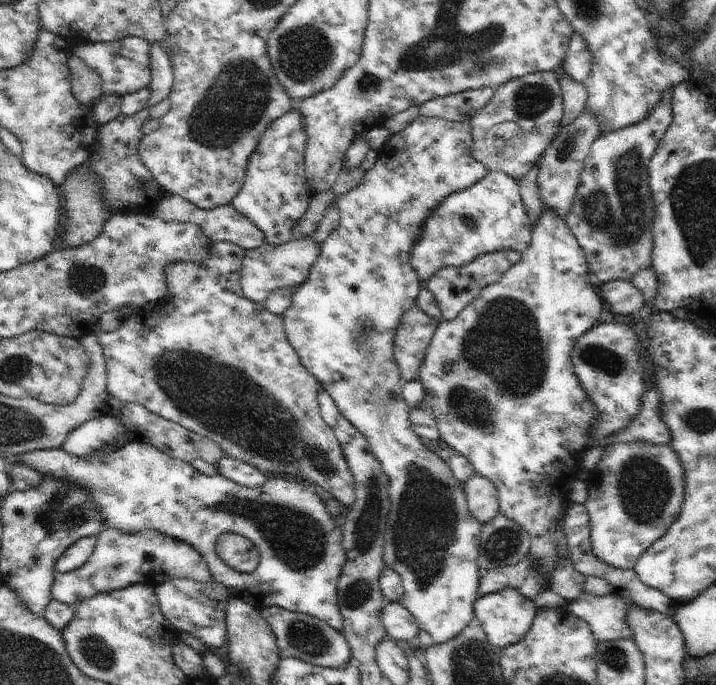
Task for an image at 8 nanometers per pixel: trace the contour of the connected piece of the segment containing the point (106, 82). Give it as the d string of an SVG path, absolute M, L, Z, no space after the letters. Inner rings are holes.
M128 36L115 41L103 43L87 43L80 46L69 45L72 55L78 55L80 59L90 67L95 68L102 77L102 92L104 95L120 95L137 93L138 90L146 88L151 83L151 44L143 38Z

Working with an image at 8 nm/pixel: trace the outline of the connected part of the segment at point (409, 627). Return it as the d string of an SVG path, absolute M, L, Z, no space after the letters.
M389 601L379 615L388 637L394 640L410 640L418 635L419 626L401 601Z

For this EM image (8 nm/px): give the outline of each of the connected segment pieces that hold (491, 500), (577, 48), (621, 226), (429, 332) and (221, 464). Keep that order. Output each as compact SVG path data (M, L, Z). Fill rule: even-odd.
M472 475L463 484L469 511L482 524L490 522L499 514L499 500L494 484L482 475Z
M580 33L571 36L566 58L562 67L575 81L586 83L593 67L593 54L587 45L587 38Z
M676 87L662 91L659 101L641 121L602 133L585 160L580 186L565 221L584 251L589 270L600 282L632 280L637 272L651 266L655 214L648 165L672 122L671 102Z
M418 305L402 315L395 338L394 356L405 382L419 378L422 361L438 323Z
M220 457L212 465L218 474L245 487L262 486L268 480L268 476L265 476L255 466L234 457Z

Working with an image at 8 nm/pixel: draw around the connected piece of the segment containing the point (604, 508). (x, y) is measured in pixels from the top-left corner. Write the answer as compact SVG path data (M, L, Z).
M633 442L633 443L616 443L615 445L607 447L605 453L602 455L600 462L587 472L585 480L588 485L588 494L585 502L585 507L589 512L589 519L591 522L591 547L594 554L604 563L615 566L619 569L632 569L638 562L642 553L651 545L654 544L672 523L678 518L679 512L685 495L685 480L683 476L683 468L681 462L678 462L677 454L668 445L651 445L649 442Z

